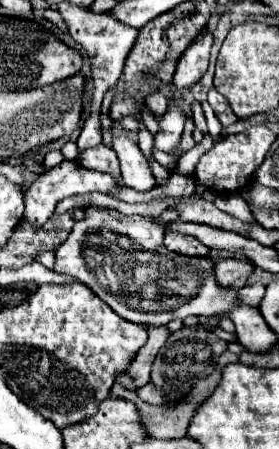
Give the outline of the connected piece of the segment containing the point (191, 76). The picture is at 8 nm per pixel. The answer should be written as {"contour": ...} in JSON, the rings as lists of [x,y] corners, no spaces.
{"contour":[[[206,33],[202,39],[196,39],[178,59],[176,73],[174,73],[174,85],[188,89],[194,85],[208,69],[208,57],[212,49],[214,37],[212,33]]]}

